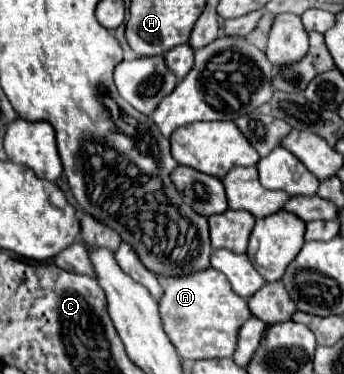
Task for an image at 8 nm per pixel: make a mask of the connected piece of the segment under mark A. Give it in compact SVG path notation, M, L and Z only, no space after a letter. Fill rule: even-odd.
M207 268L187 276L157 276L157 280L163 288L159 316L179 358L231 358L237 346L237 330L251 316L251 312L247 308L247 300L235 296L227 278L221 272Z

